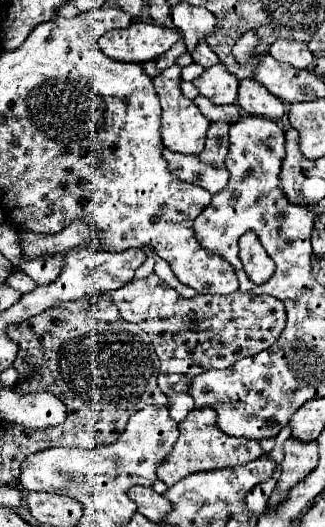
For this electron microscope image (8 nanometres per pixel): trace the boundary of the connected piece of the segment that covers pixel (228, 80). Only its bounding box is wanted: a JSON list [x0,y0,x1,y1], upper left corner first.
[194,64,238,104]

